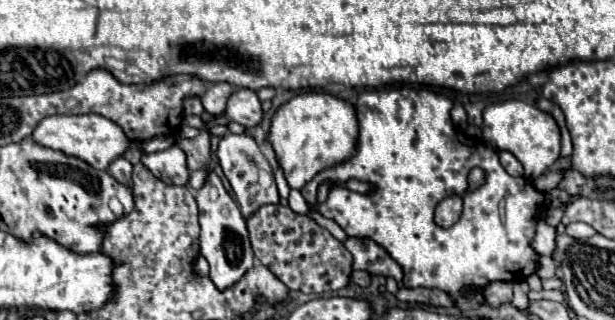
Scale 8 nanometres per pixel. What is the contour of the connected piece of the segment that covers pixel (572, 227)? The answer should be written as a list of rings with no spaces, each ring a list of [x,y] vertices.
[[[569,223],[567,225],[567,233],[575,239],[585,239],[585,237],[591,237],[595,233],[595,229],[587,223]]]

